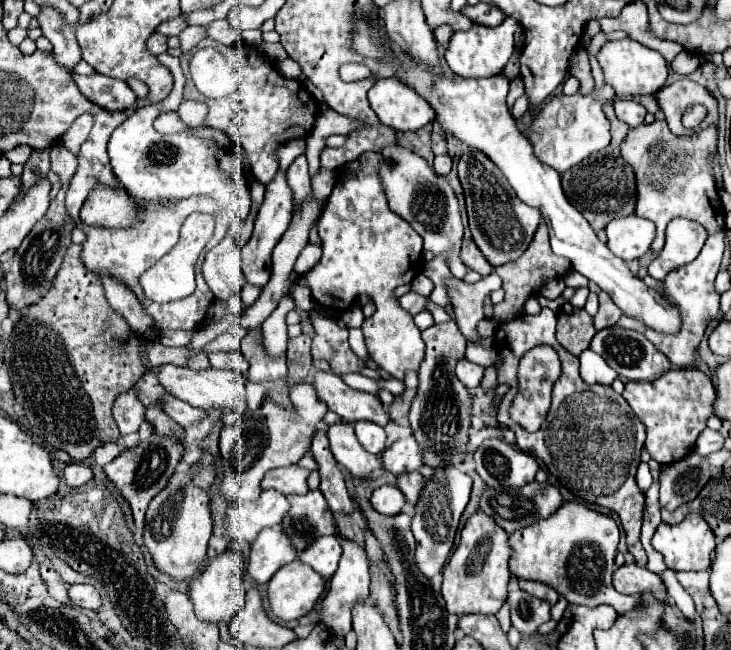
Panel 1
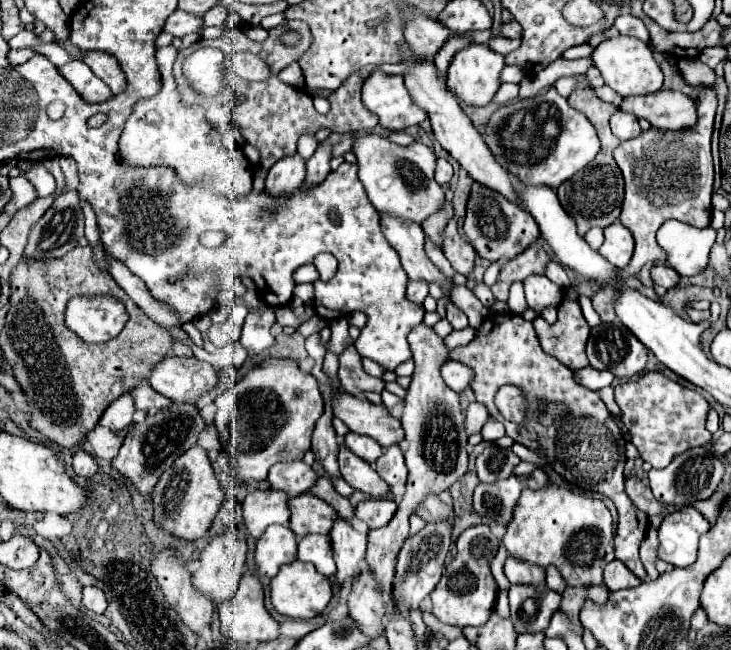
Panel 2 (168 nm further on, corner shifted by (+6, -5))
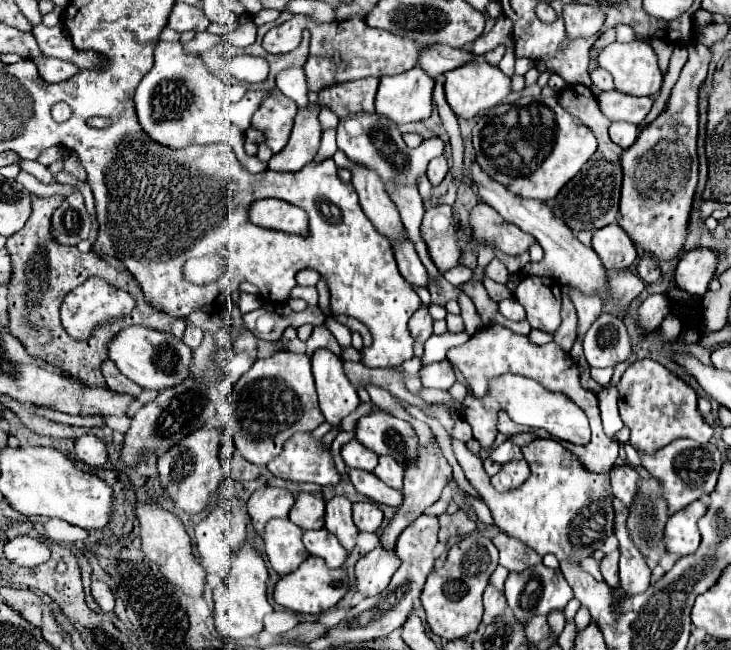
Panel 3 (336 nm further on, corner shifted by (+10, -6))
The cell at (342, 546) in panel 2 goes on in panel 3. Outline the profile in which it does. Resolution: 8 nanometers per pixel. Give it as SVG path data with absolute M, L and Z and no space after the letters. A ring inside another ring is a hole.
M333 497L331 501L327 501L325 529L329 529L347 551L353 551L359 529L353 523L351 503L347 497Z

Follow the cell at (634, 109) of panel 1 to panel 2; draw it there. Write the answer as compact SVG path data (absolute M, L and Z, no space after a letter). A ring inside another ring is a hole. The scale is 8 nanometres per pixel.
M617 112L613 118L611 118L611 130L613 134L619 138L619 140L629 140L629 138L637 138L641 134L641 128L639 128L639 122L633 114L625 114L625 112Z

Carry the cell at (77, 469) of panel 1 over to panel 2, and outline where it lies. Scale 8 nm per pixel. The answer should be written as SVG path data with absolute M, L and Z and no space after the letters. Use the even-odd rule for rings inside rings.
M77 450L73 456L73 470L77 476L91 478L99 470L99 466L97 466L97 460L87 450Z

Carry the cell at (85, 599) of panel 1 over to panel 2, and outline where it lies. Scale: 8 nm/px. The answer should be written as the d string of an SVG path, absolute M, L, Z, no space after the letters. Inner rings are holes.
M85 586L83 590L83 604L87 606L87 610L95 612L95 614L103 614L107 608L107 598L105 592L97 586Z

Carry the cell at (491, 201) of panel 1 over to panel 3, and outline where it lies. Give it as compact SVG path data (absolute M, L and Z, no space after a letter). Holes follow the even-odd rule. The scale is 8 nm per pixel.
M477 203L471 209L469 225L479 243L499 249L507 255L521 255L535 243L533 235L521 231L517 225L507 223L493 207L485 203Z

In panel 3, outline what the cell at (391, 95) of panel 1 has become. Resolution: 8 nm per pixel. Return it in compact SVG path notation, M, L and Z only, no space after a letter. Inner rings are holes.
M413 67L399 75L385 75L379 81L379 89L377 89L377 97L375 97L375 113L389 117L397 125L425 121L425 119L429 119L429 115L433 111L433 103L431 103L433 85L435 85L435 79L429 77L425 71L421 71L419 67Z

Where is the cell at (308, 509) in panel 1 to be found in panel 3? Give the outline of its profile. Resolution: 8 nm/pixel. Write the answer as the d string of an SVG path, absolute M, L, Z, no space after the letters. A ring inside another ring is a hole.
M299 493L295 505L289 511L289 519L297 523L303 531L323 529L325 525L325 499L311 493Z

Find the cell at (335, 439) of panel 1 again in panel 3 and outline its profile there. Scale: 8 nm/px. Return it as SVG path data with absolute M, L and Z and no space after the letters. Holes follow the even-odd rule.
M347 469L349 479L353 483L353 487L363 493L365 497L369 497L375 503L381 505L391 505L391 507L399 507L403 501L401 491L385 485L381 479L377 479L373 473L369 471L361 471L361 469Z

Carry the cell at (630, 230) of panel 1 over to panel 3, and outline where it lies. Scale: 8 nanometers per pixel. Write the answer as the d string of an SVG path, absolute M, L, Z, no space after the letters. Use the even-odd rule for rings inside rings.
M611 223L593 233L593 249L603 261L605 269L623 269L633 265L637 259L637 249L629 235L619 229L617 223Z

